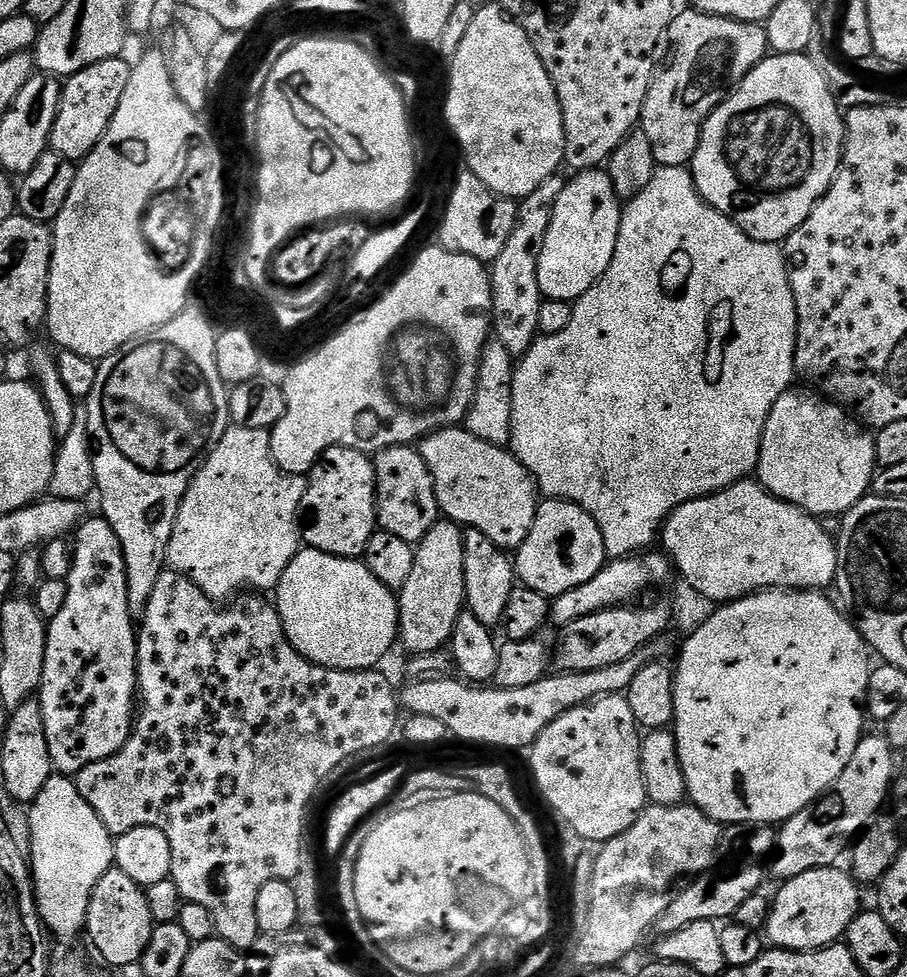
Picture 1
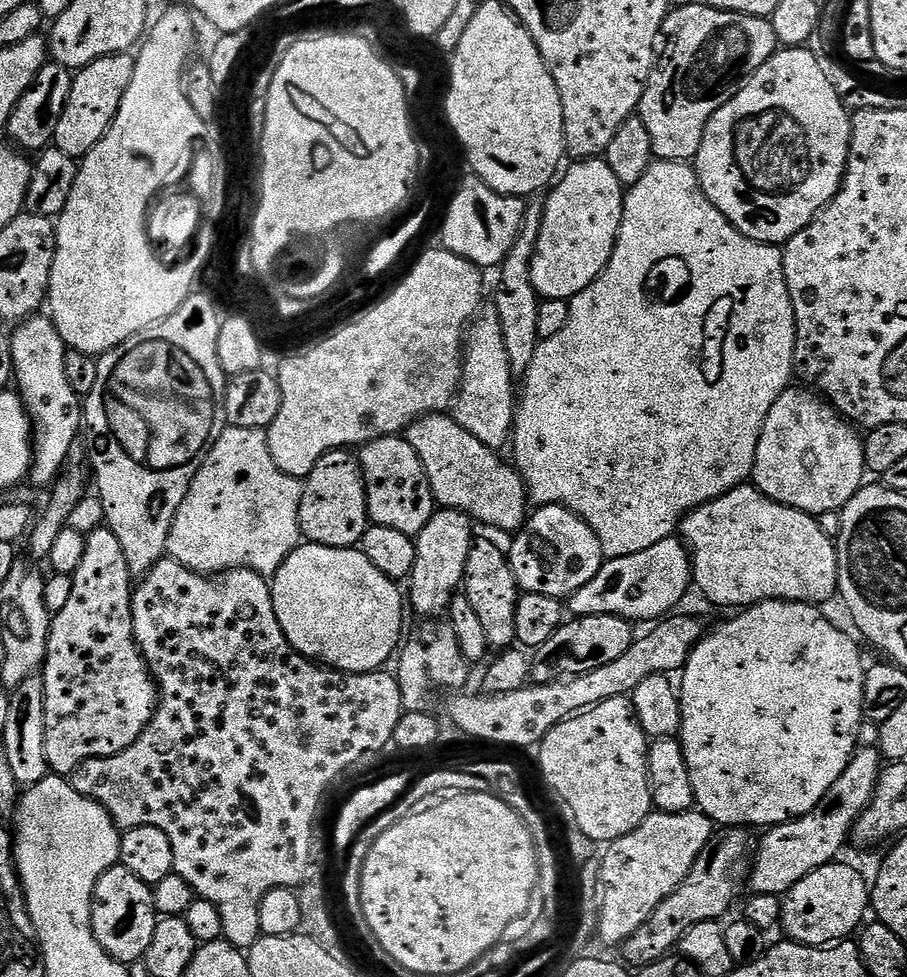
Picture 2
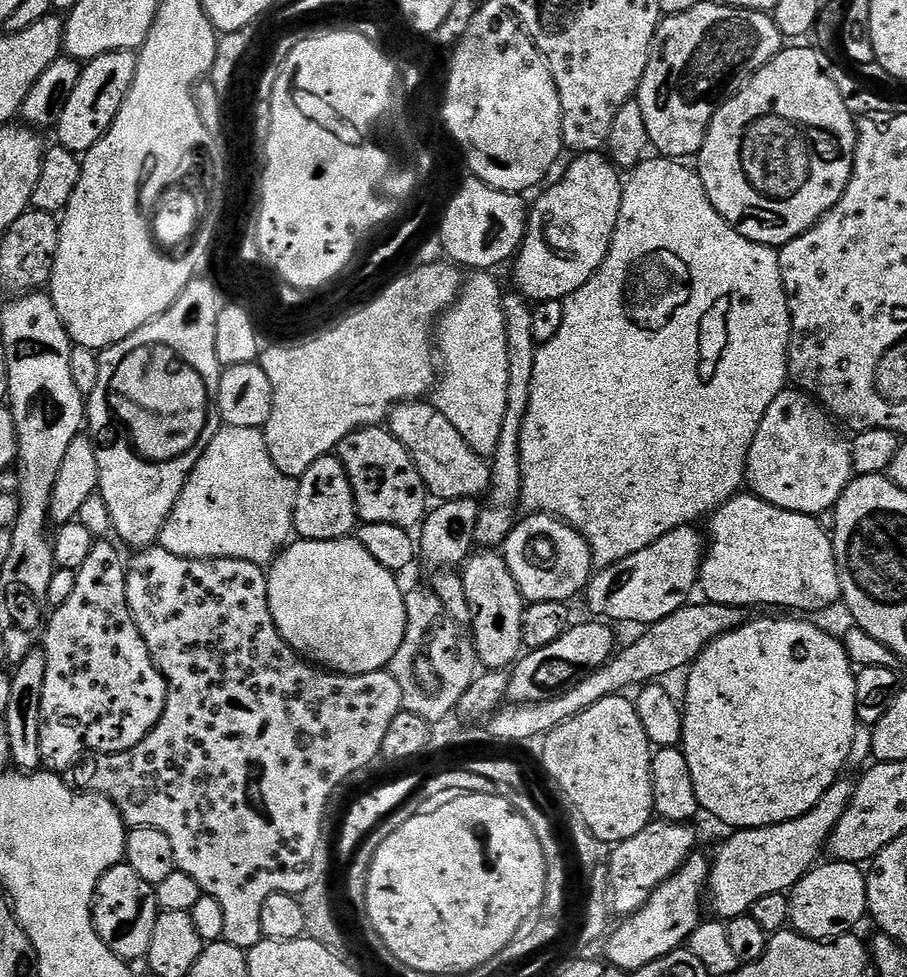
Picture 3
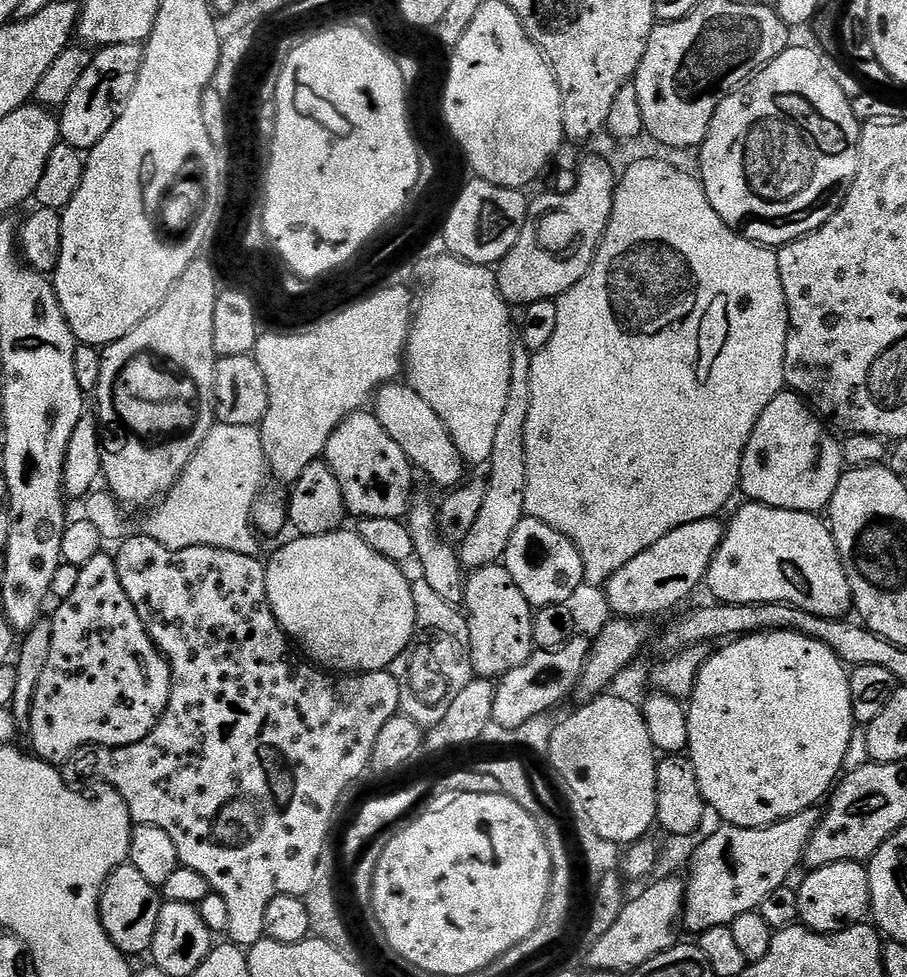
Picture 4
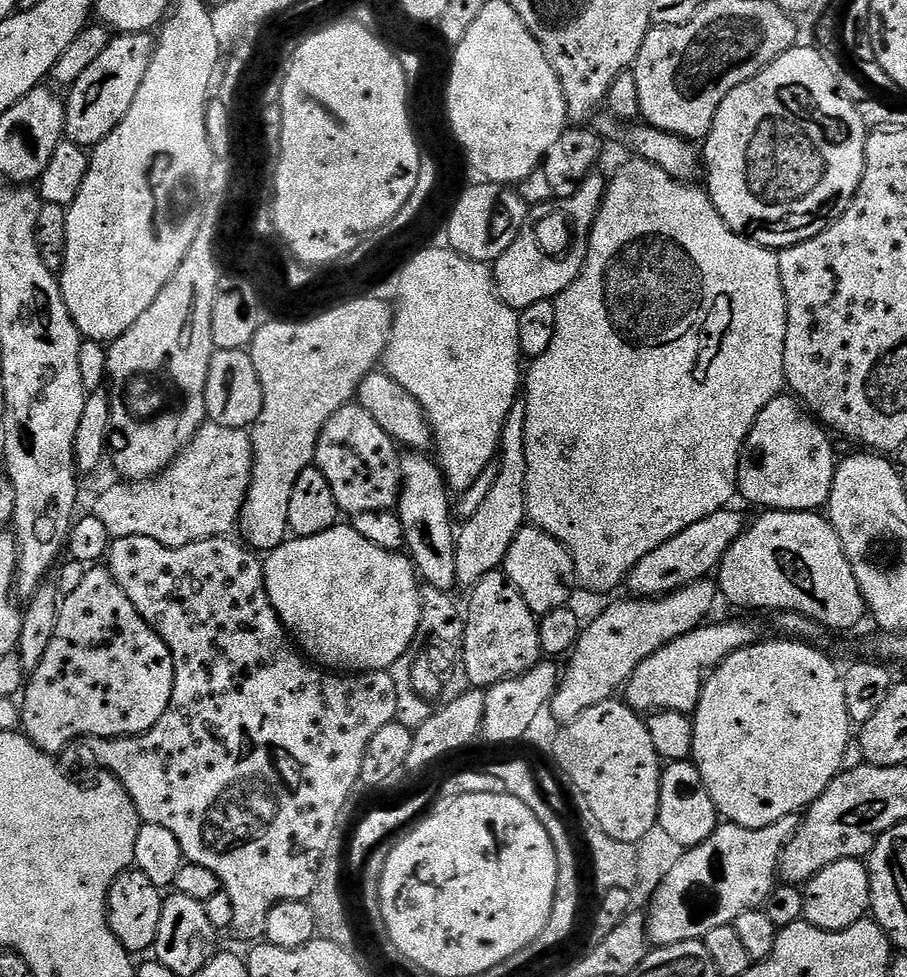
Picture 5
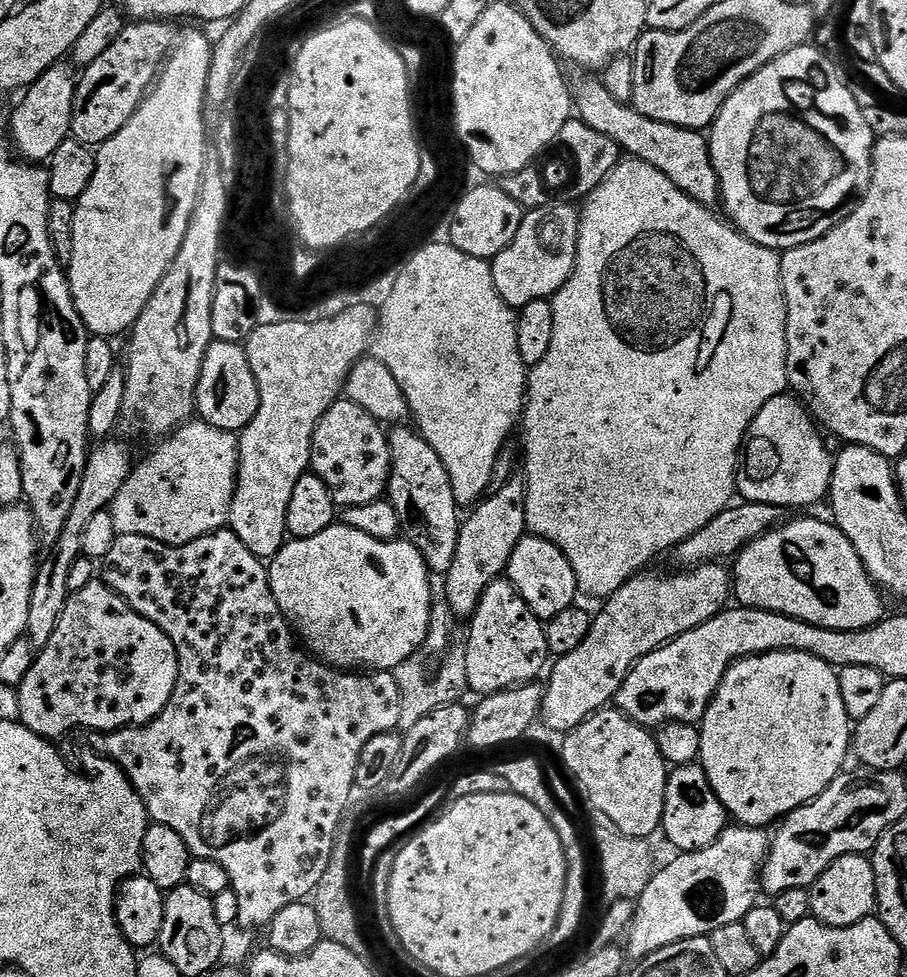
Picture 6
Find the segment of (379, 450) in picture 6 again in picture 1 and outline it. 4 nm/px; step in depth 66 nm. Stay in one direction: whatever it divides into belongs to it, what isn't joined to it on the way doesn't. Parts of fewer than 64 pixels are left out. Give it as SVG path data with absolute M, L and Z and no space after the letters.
M399 444L383 448L374 456L376 475L376 522L383 531L402 538L402 542L416 546L441 519L434 478L415 447Z

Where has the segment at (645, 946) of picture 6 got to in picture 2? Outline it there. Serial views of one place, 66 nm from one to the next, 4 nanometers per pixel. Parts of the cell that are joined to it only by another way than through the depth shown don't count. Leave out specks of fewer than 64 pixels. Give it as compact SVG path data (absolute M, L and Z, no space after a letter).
M861 747L851 762L842 770L838 782L826 790L826 794L814 806L812 812L805 816L799 816L785 824L775 825L759 837L754 848L754 855L750 860L750 871L746 880L751 884L751 891L758 893L774 893L785 895L789 889L794 887L806 874L818 870L822 866L833 863L836 856L847 845L852 833L852 827L856 819L862 814L862 810L869 801L876 789L876 783L882 771L882 757L879 747Z

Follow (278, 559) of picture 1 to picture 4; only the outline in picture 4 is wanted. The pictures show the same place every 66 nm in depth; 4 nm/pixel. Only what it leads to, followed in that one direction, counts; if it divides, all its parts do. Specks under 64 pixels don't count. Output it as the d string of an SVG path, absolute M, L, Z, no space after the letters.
M217 422L194 458L190 458L186 470L182 470L178 482L147 513L146 534L170 550L214 546L218 550L234 550L234 554L256 556L261 541L252 522L252 507L261 499L260 491L267 480L268 459L262 450L259 427Z

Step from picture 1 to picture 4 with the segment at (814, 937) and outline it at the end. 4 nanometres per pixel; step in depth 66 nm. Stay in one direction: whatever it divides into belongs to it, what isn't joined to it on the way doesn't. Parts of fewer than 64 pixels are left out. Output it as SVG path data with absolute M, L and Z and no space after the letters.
M847 860L813 868L798 884L799 923L812 932L841 932L861 923L869 915L872 899L868 869L863 863Z

